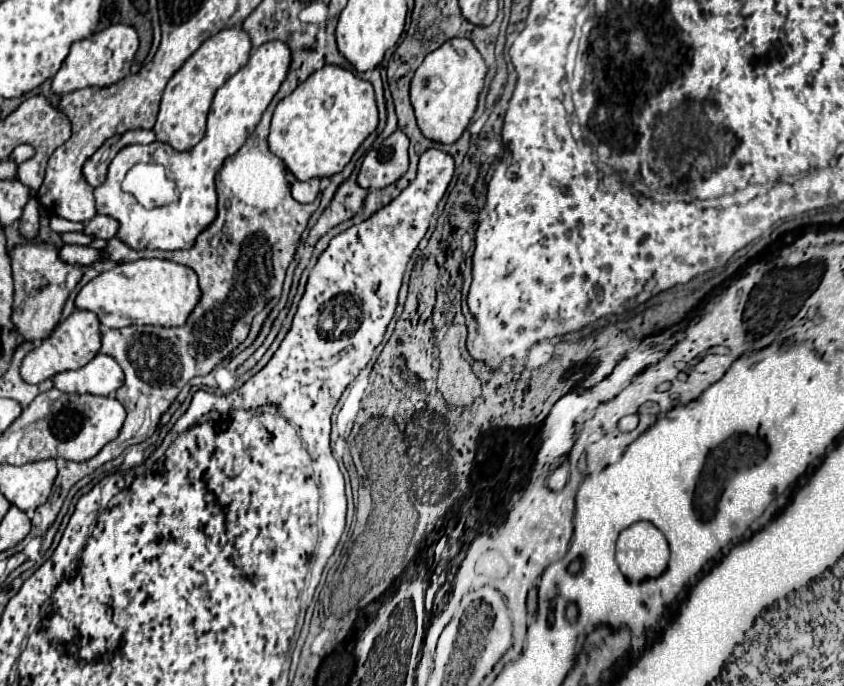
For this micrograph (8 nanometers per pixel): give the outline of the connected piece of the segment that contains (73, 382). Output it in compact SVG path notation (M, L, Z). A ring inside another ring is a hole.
M97 354L87 366L79 370L67 370L53 376L55 388L69 394L115 394L123 384L123 370L115 358Z

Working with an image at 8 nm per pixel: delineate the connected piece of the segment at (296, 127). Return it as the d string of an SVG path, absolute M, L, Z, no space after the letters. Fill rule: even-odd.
M323 66L321 70L313 72L305 82L301 82L295 92L285 96L271 120L269 132L269 150L285 162L285 166L293 172L297 180L311 180L311 178L325 178L341 172L361 142L377 128L377 106L373 96L371 82L357 78L351 70L343 70L337 66Z

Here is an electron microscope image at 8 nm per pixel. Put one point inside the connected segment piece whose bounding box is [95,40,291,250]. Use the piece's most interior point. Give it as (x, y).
(237, 107)

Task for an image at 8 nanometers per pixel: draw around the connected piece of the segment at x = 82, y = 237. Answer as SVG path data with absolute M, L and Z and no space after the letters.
M69 232L69 234L63 234L63 240L65 244L91 244L93 236L87 236L83 232Z

